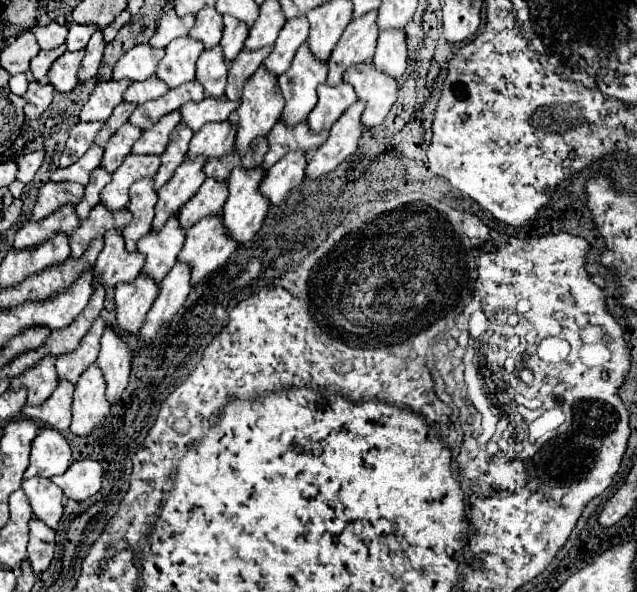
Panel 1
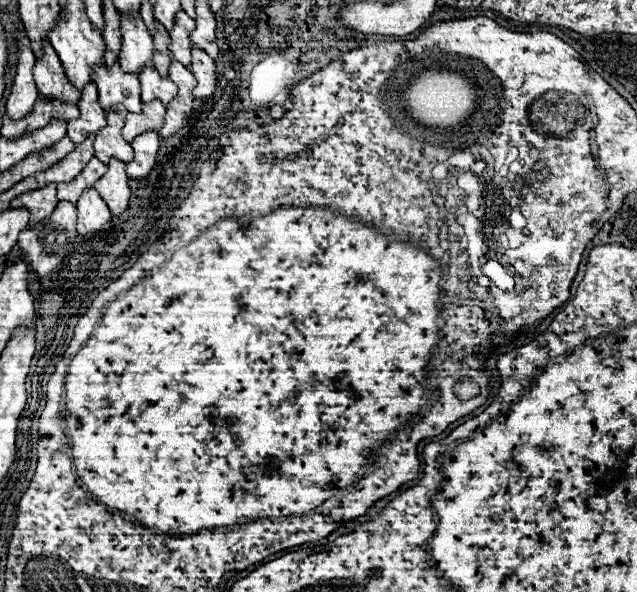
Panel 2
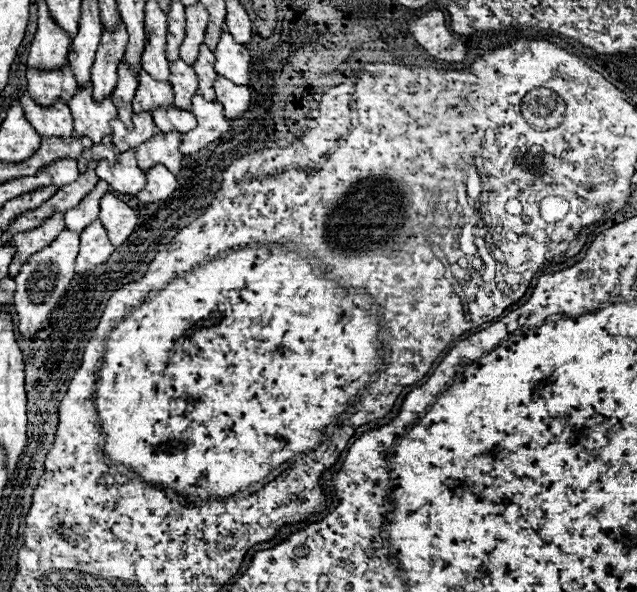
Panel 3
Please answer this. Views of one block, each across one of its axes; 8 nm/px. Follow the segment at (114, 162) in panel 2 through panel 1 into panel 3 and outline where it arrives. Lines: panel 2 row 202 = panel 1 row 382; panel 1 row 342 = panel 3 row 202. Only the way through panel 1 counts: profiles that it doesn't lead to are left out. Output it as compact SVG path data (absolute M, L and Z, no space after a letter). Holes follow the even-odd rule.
M106 192L102 196L102 204L100 204L100 220L106 228L110 242L114 246L120 246L120 244L124 244L124 240L128 240L128 236L136 228L138 218L126 202L122 202L114 194Z

